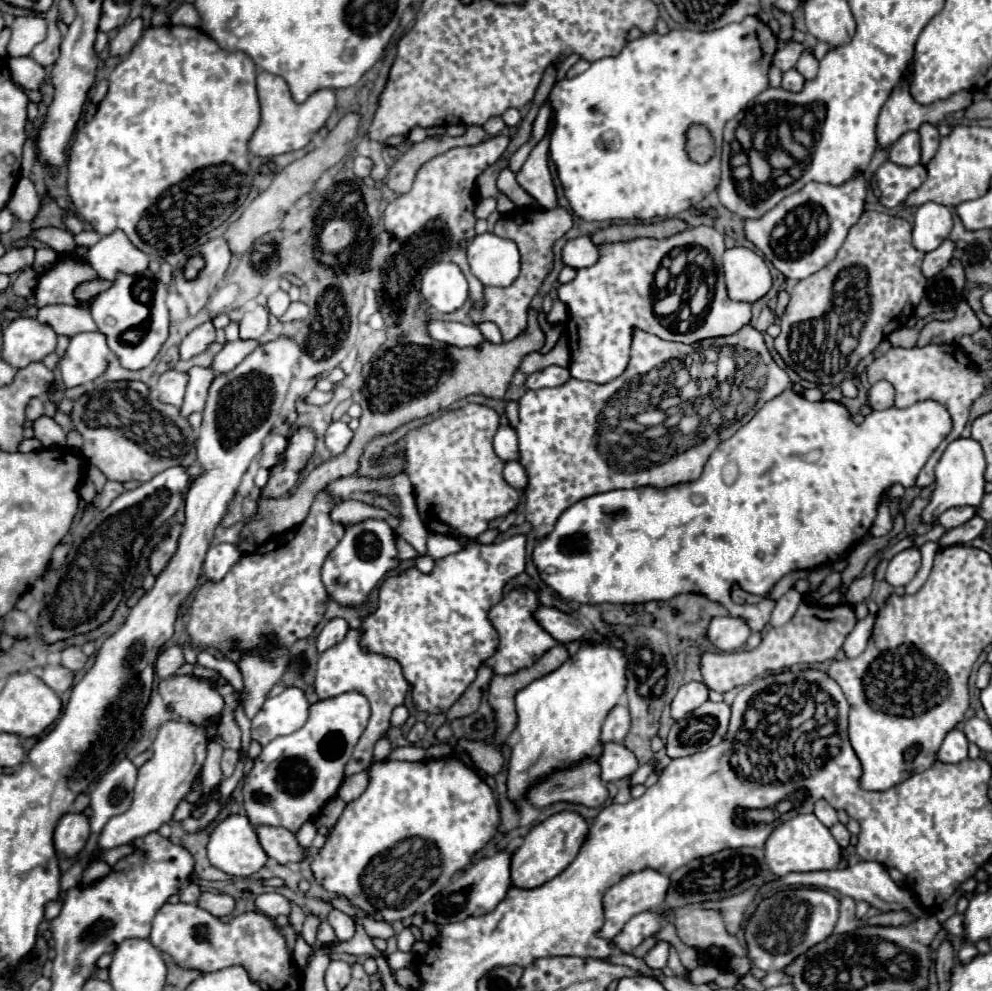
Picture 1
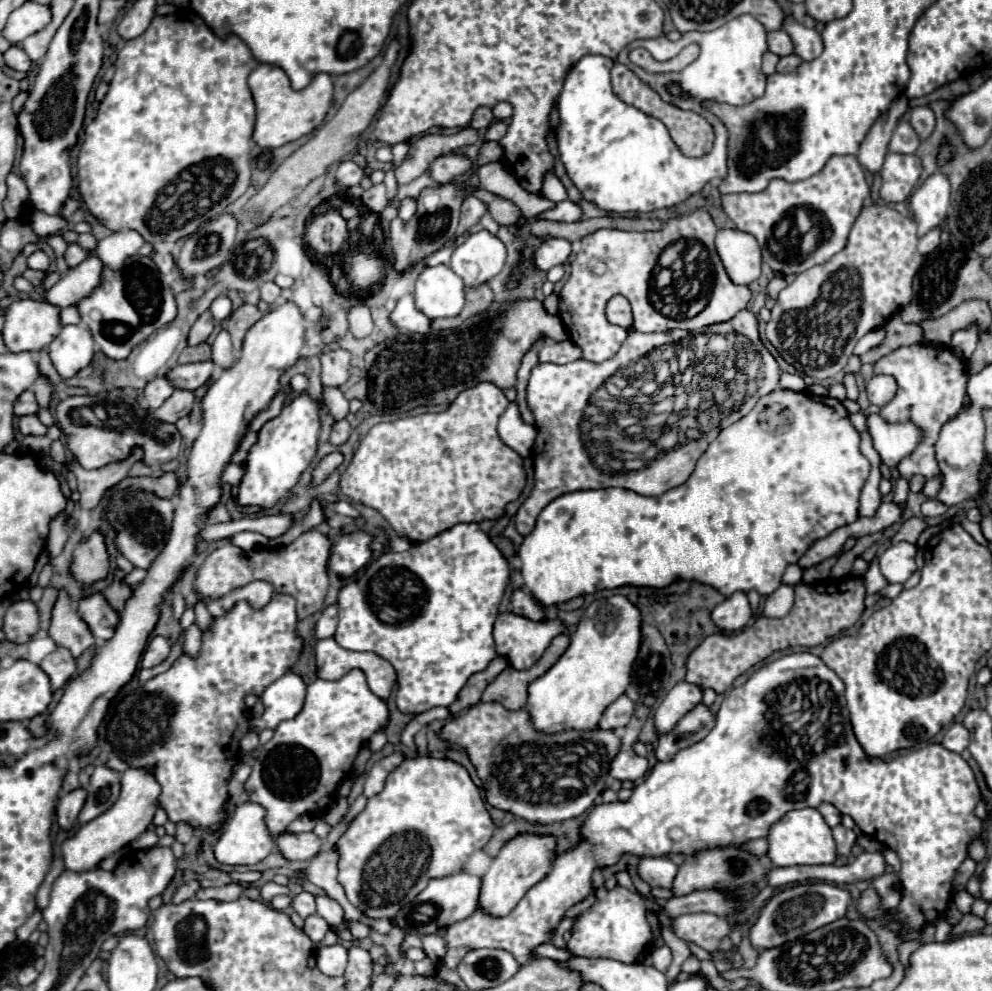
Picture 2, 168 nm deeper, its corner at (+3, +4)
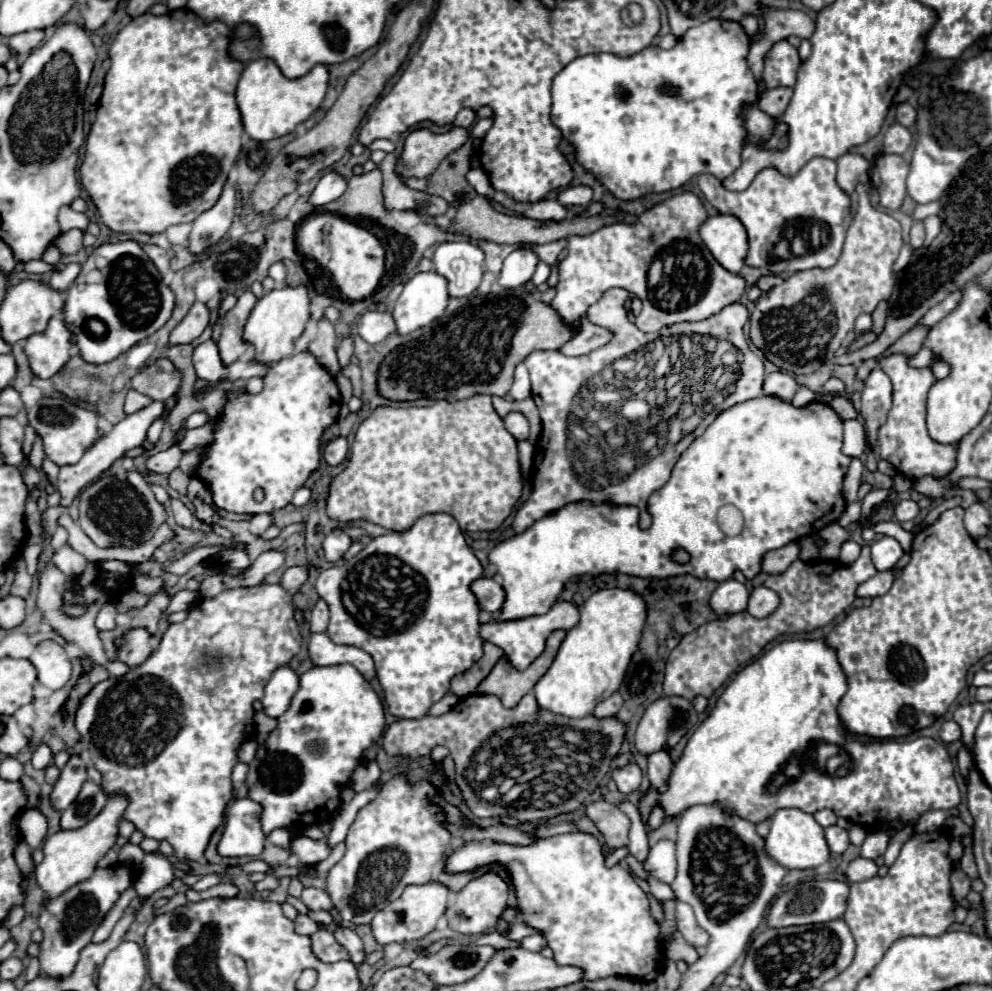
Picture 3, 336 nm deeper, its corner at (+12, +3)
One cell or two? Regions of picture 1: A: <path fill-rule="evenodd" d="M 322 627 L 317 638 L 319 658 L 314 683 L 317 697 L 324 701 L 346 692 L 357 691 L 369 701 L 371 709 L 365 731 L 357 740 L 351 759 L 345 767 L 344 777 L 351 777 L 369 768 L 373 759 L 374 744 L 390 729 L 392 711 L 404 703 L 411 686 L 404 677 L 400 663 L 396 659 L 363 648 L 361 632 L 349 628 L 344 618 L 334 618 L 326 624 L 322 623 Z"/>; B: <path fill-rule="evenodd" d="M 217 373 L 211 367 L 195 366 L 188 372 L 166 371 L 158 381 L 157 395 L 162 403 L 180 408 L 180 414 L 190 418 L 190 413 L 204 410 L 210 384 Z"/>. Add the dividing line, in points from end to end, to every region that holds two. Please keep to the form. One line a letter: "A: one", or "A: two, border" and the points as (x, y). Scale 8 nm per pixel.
A: two, border (349, 628), (341, 640), (319, 654)
B: two, border (188, 372), (187, 384), (180, 407)

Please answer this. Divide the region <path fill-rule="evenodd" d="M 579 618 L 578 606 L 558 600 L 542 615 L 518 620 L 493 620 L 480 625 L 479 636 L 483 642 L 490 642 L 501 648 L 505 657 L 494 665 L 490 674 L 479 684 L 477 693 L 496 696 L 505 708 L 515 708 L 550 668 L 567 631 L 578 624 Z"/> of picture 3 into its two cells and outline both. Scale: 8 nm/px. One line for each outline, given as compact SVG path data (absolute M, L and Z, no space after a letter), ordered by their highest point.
M556 601L545 614L527 616L518 620L493 620L480 625L479 636L483 642L490 642L501 648L515 670L526 670L543 650L546 639L556 630L570 631L580 618L579 607L571 602Z
M565 630L552 632L546 639L545 650L526 670L515 670L507 657L501 658L479 684L477 693L496 696L505 708L515 708L550 668L566 634Z

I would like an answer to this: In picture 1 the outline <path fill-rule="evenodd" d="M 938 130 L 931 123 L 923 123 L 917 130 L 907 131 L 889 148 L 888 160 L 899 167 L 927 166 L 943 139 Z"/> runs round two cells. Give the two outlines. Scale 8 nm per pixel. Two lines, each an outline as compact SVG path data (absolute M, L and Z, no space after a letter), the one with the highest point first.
M923 123L920 128L917 129L921 140L921 164L927 166L930 160L936 156L940 142L943 139L938 132L938 128L931 123Z
M917 130L902 134L889 148L888 160L899 167L921 164L921 140Z

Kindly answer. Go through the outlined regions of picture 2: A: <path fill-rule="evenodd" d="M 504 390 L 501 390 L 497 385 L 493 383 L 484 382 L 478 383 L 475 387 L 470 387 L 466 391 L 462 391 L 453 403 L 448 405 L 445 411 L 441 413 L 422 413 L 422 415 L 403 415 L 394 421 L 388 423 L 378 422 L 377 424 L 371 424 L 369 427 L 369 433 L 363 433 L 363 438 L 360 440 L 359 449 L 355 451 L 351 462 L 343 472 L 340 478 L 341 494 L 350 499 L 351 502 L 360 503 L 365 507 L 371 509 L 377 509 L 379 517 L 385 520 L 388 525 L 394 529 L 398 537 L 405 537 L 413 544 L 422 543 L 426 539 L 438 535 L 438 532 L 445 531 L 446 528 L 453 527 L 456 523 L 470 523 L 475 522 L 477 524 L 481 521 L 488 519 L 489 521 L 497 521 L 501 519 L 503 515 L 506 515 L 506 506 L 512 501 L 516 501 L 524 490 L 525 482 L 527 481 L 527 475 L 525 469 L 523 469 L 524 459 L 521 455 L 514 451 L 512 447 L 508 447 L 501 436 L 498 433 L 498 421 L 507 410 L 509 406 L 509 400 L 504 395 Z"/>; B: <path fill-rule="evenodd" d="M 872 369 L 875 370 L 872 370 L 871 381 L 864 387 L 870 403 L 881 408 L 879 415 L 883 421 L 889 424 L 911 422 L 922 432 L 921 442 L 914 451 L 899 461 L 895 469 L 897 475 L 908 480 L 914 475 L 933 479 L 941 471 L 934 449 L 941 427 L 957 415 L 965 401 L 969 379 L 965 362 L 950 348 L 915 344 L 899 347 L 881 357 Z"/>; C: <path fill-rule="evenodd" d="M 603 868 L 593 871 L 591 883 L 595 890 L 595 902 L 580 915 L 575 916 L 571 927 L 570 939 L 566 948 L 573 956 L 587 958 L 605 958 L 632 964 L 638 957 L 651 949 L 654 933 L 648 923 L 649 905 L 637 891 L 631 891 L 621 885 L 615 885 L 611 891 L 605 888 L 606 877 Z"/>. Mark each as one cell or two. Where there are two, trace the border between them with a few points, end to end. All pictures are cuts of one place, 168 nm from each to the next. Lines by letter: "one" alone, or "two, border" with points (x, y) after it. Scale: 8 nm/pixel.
A: one
B: two, border (872, 375), (880, 373), (889, 374), (896, 382), (896, 392), (890, 401), (881, 408)
C: one

